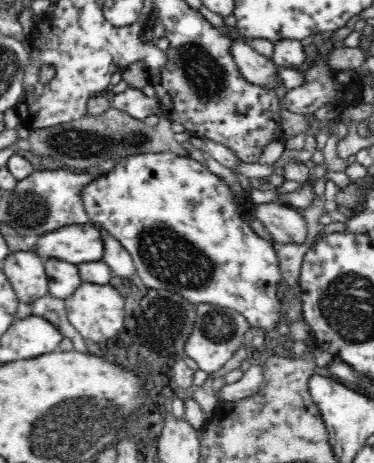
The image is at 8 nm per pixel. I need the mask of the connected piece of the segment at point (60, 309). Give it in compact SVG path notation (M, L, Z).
M48 292L46 296L34 300L32 314L39 314L39 316L48 318L59 329L63 337L73 341L74 350L86 352L86 346L84 346L84 342L86 341L78 335L78 332L72 327L71 322L68 321L65 300L57 298Z

